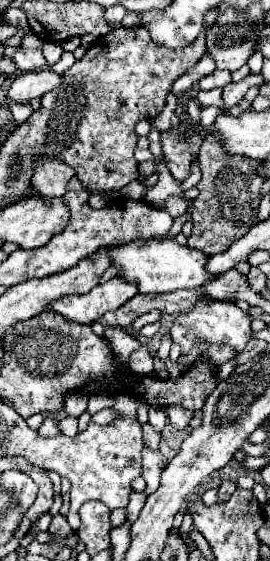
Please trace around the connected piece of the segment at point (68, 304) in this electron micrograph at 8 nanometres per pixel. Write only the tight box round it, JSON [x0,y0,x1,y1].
[48,278,138,326]

